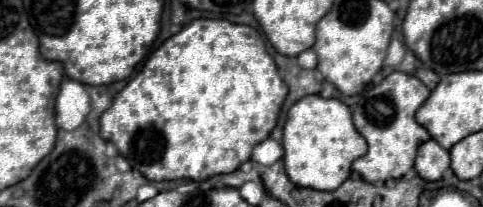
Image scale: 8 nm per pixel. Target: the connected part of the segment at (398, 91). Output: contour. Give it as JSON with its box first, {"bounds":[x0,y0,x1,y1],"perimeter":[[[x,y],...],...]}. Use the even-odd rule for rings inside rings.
{"bounds":[351,72,429,182],"perimeter":[[[405,72],[389,74],[381,84],[369,88],[361,100],[351,106],[353,124],[357,132],[367,140],[367,154],[353,162],[353,170],[367,182],[385,182],[389,178],[401,178],[413,168],[417,148],[423,140],[429,140],[429,132],[415,122],[415,112],[427,100],[427,86]]]}

